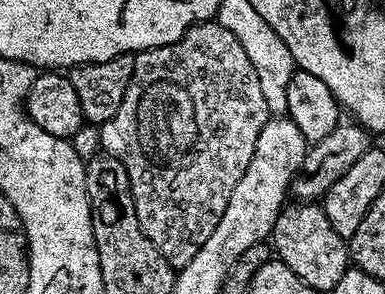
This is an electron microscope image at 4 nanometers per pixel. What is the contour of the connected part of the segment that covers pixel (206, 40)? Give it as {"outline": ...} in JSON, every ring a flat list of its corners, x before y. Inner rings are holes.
{"outline":[[202,21,192,26,174,43,166,47,154,47,146,49,142,53,135,54,134,75,130,79,130,87,126,87,126,95,122,95,122,103,118,111,114,111,114,119,110,119,105,125,99,126,100,146,105,153,114,155,126,167,126,175,130,179,130,191,134,195,134,211,138,211,138,223,140,230,162,251,165,259,172,264,173,270,179,271,198,255,198,247,210,239,210,231,218,227,218,219,222,219,222,211,226,211,226,203,230,203,230,195,234,187,238,187,238,179,246,175,246,166,254,156,254,147,258,143,258,135,262,127,270,119,266,98,262,95,262,86,258,84,258,71,254,71,254,63,250,63,246,51,242,51,242,43,226,31,219,21]]}

